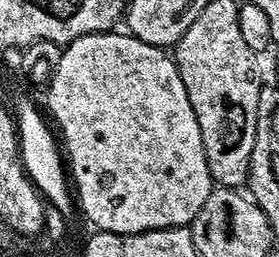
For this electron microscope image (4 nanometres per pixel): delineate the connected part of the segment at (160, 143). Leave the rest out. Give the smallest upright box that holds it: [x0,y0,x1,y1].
[46,29,214,235]

